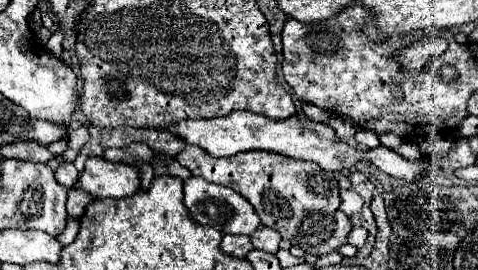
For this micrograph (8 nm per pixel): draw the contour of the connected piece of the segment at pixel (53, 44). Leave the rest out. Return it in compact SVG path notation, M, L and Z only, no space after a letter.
M55 31L55 35L45 43L45 49L49 51L49 55L55 55L59 57L63 53L63 47L61 47L61 41L63 41L63 33L61 31Z

